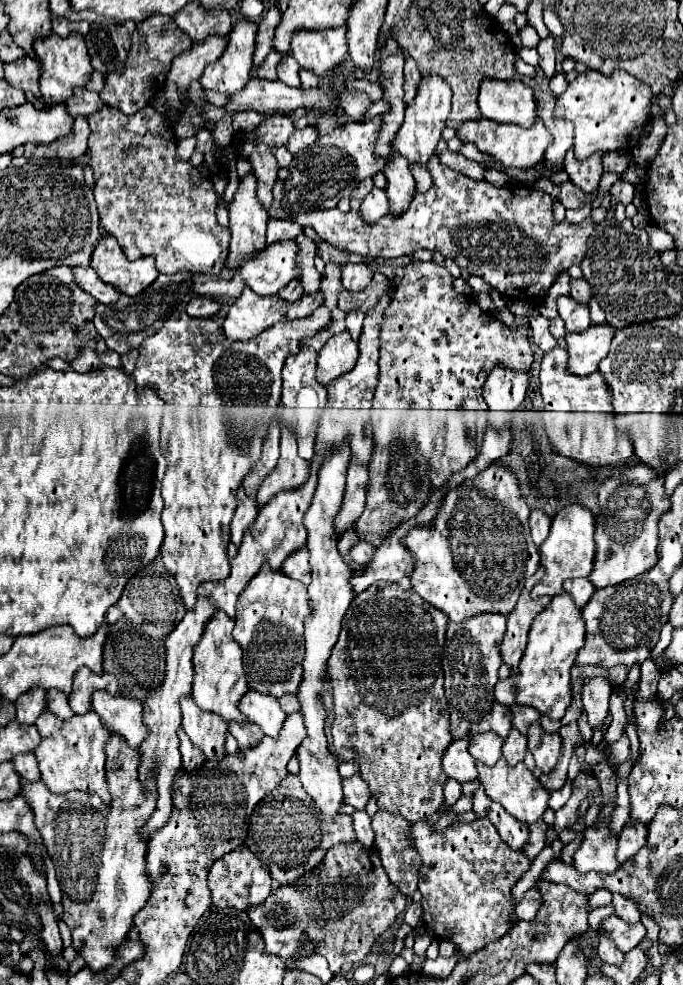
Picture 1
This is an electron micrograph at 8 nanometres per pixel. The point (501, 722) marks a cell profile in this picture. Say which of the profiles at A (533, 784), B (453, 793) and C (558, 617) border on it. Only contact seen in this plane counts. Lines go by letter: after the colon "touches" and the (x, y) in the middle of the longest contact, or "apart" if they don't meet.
A: apart
B: apart
C: touches (502, 704)

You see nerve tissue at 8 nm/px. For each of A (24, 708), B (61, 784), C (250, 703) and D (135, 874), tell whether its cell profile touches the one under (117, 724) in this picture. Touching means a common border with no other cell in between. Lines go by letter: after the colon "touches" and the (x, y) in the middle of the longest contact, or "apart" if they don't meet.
A: apart
B: touches (102, 721)
C: apart
D: touches (126, 741)

